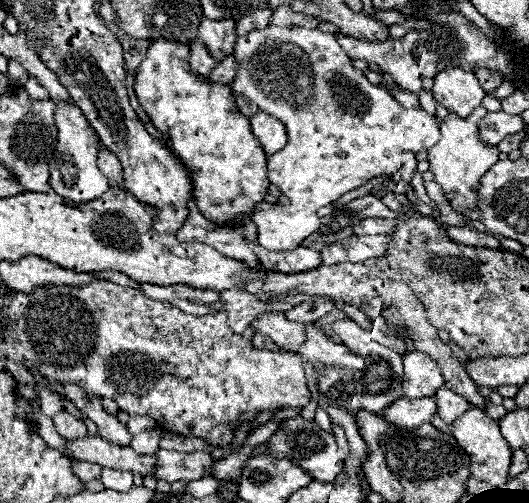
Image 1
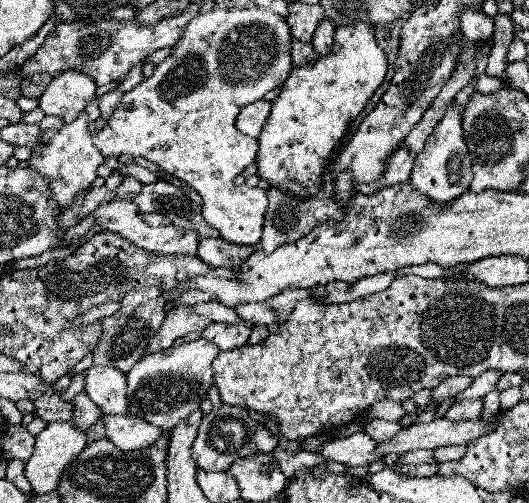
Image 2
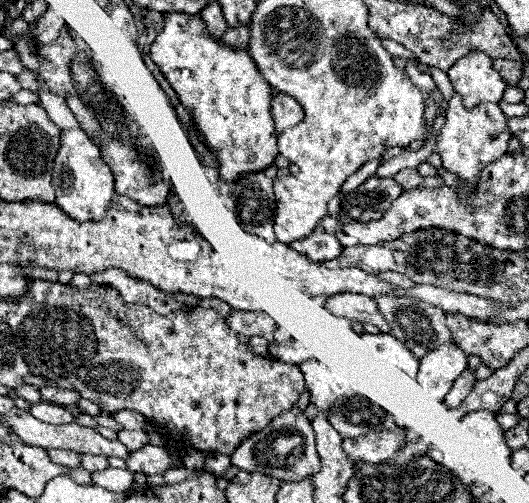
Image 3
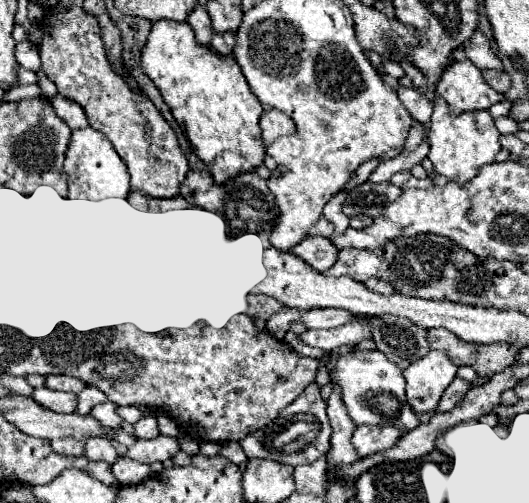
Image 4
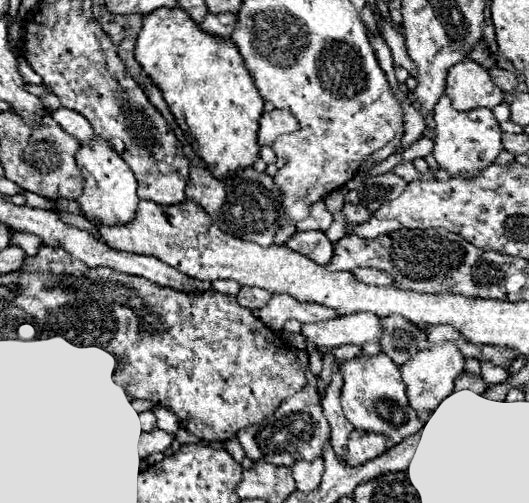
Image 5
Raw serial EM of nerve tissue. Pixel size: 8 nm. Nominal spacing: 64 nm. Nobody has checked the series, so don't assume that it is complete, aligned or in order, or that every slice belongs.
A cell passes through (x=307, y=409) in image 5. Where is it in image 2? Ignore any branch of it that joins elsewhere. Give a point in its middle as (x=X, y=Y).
(x=227, y=433)

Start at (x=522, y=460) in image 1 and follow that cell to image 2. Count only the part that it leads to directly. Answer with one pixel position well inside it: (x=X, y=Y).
(x=15, y=475)

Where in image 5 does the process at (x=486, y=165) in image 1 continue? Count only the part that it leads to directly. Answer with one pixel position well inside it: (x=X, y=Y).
(x=465, y=142)

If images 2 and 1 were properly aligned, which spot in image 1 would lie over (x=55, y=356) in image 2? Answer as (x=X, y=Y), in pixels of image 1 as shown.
(x=478, y=339)

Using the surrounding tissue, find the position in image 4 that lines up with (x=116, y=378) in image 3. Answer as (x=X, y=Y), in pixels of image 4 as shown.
(x=129, y=366)

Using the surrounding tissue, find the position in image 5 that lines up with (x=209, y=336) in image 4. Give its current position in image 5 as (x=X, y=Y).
(x=208, y=331)

